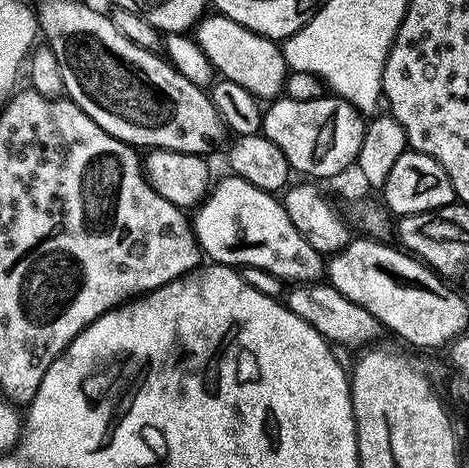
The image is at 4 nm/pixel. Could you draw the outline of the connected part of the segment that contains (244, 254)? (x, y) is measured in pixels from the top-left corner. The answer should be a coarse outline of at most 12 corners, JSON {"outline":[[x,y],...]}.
{"outline":[[233,174],[192,212],[207,261],[282,282],[323,279],[323,253],[275,193]]}

